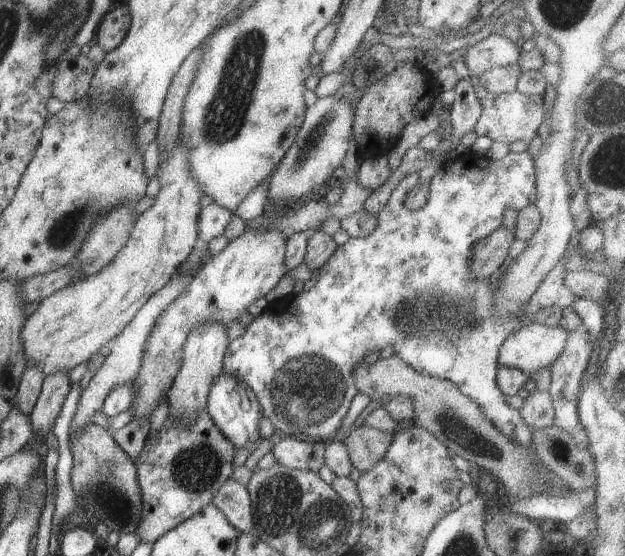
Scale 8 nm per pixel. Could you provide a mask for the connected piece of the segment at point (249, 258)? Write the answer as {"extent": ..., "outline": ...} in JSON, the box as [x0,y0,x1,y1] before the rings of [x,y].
{"extent":[134,228,288,418],"outline":[[[255,228],[246,230],[246,233],[229,241],[228,246],[218,255],[211,257],[196,273],[194,273],[189,284],[181,291],[172,303],[158,317],[149,333],[147,342],[144,344],[144,353],[141,359],[140,369],[137,371],[135,385],[134,413],[135,417],[149,418],[154,408],[165,399],[175,375],[180,371],[183,360],[183,347],[187,342],[187,335],[198,326],[206,322],[218,322],[222,326],[231,327],[233,321],[248,312],[248,307],[258,301],[260,297],[274,289],[282,277],[288,273],[285,264],[286,238],[282,238],[279,232],[271,228]]]}

